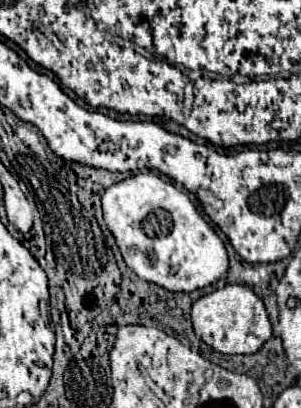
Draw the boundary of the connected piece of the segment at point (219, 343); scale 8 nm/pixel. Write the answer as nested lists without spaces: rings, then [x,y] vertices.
[[[225,285],[199,297],[191,307],[191,321],[195,335],[225,355],[255,353],[271,337],[271,323],[265,305],[247,285]]]

